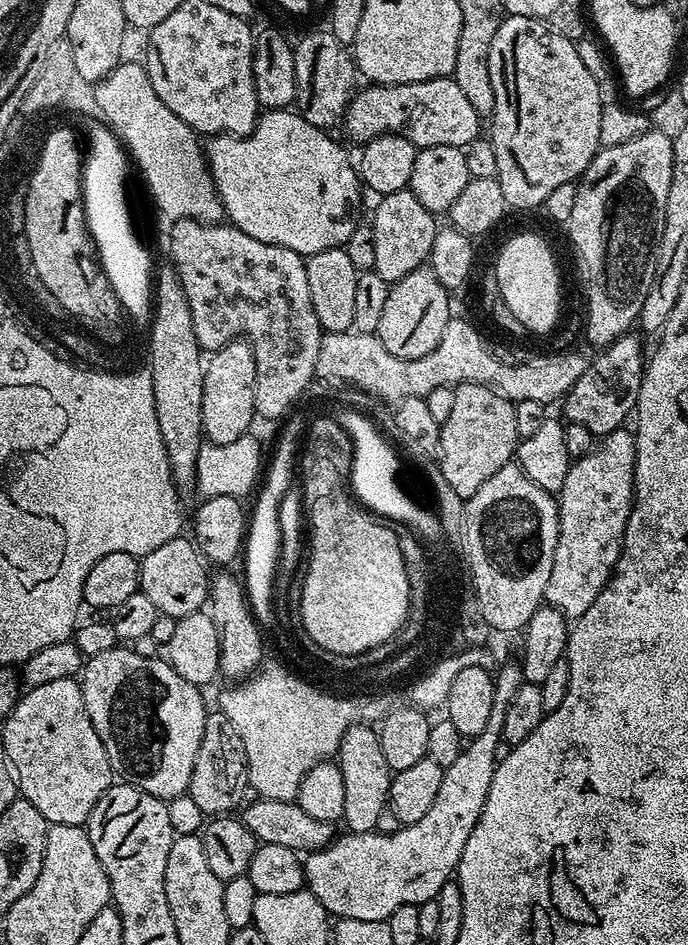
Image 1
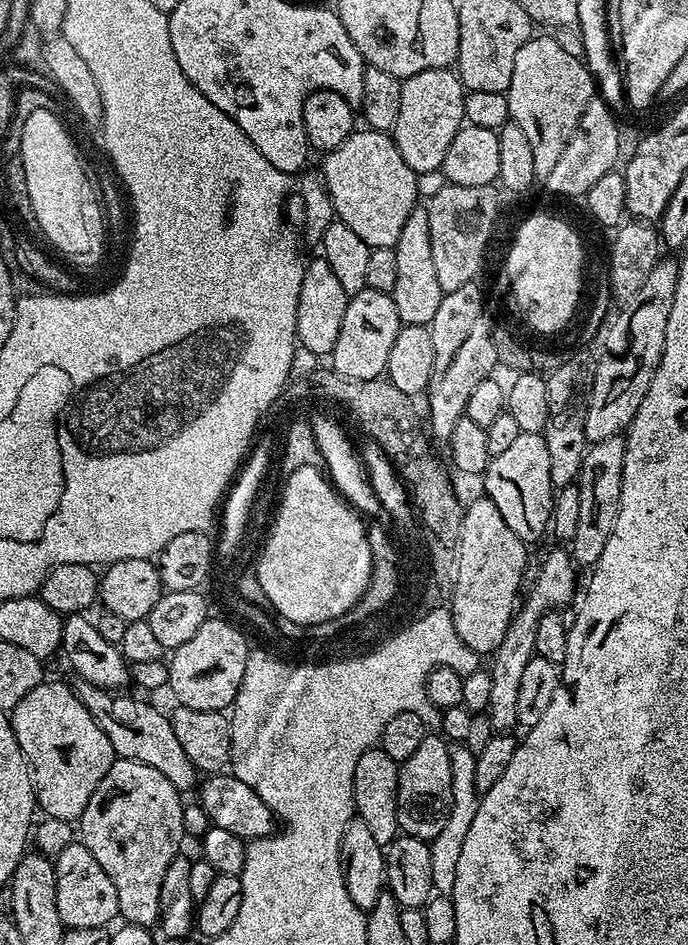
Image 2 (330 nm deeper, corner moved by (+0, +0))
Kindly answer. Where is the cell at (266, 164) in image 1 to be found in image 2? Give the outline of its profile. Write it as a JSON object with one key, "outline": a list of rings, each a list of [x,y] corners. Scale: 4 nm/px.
{"outline":[[[353,130],[342,143],[323,157],[324,172],[322,179],[324,189],[330,194],[332,211],[335,219],[341,220],[362,242],[366,242],[368,247],[374,248],[395,248],[398,234],[402,232],[402,226],[406,222],[409,212],[417,205],[416,200],[416,180],[417,173],[402,162],[402,156],[398,154],[396,143],[392,141],[391,135],[384,130]]]}

